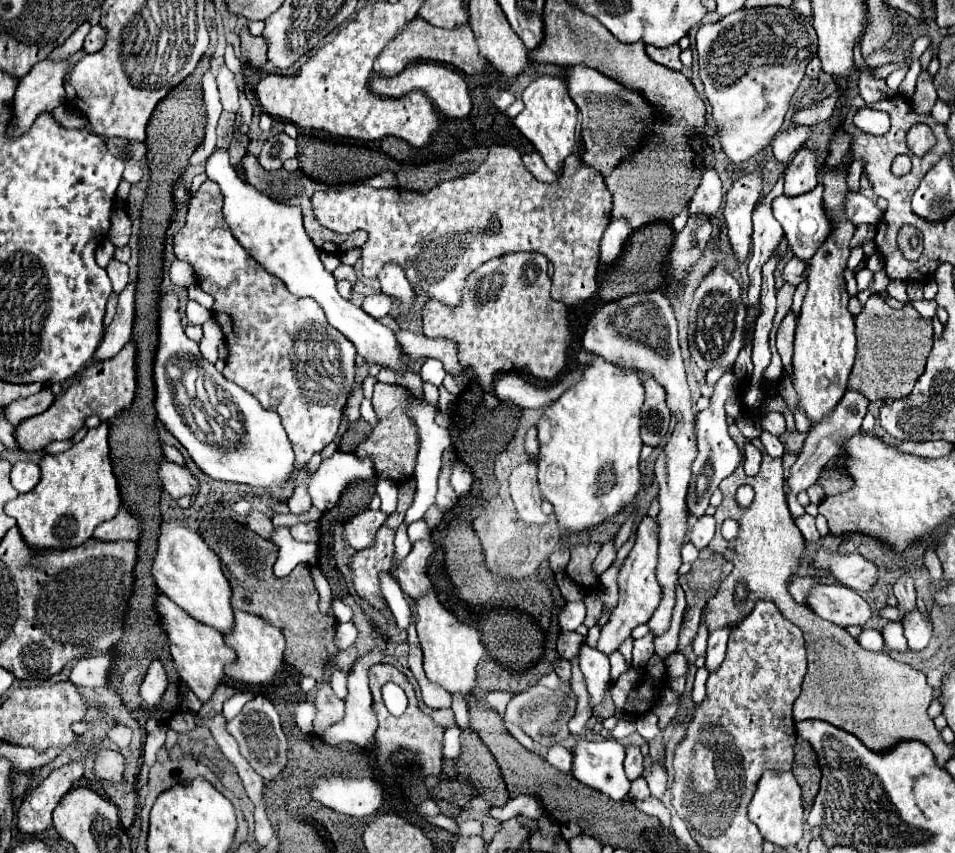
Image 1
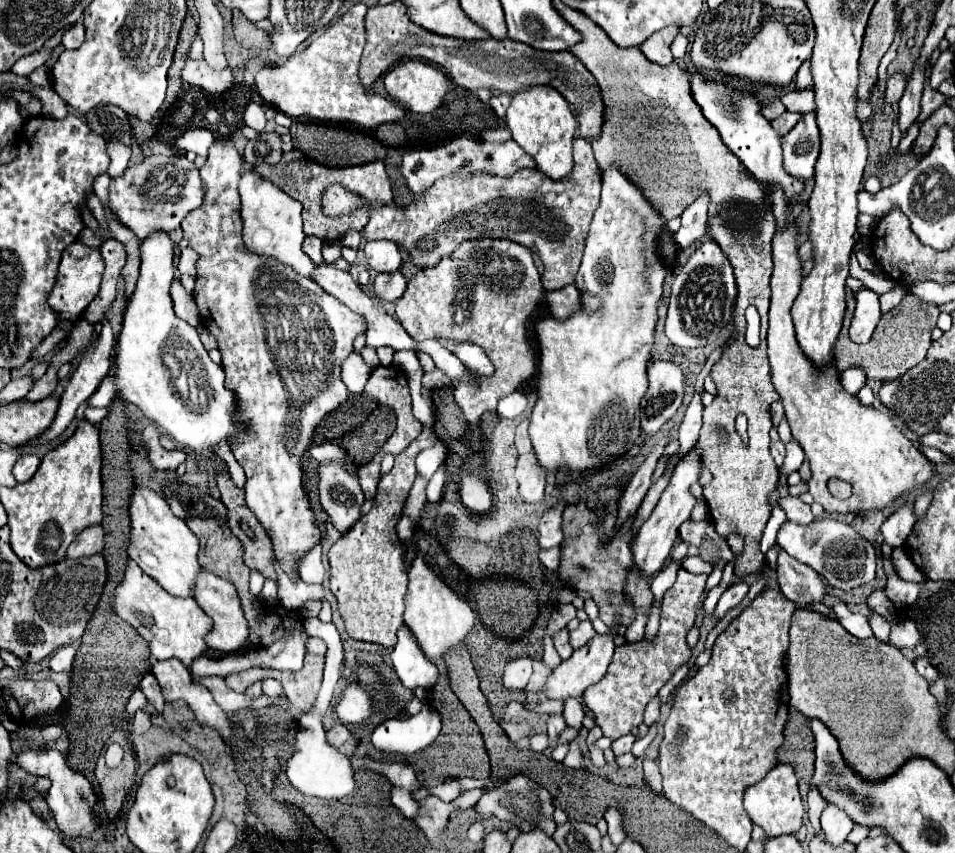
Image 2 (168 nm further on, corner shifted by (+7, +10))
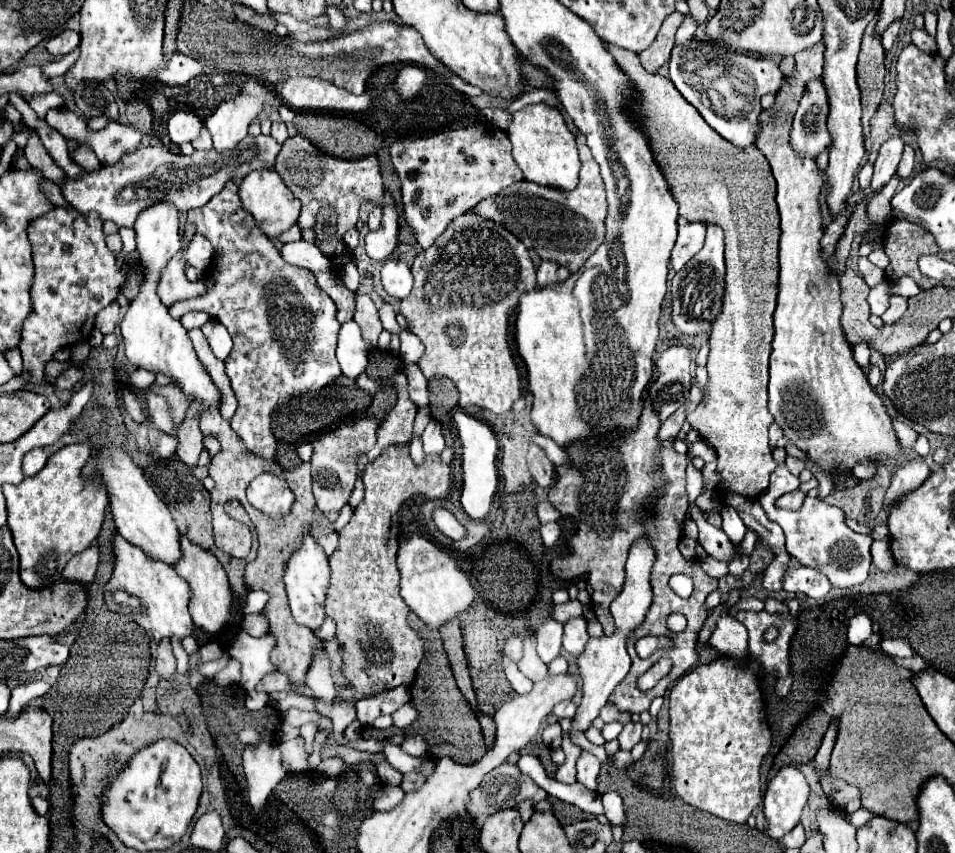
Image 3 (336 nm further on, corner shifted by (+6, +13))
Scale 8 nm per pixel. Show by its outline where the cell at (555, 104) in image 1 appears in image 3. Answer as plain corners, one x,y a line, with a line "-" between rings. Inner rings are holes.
544,103
528,105
512,115
512,123
506,133
512,143
514,161
520,165
526,181
562,191
572,191
578,185
580,159
576,141
574,135
566,129
564,117
558,109
548,107

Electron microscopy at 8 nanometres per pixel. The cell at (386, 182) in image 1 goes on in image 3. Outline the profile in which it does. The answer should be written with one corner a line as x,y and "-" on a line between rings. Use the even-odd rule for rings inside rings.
296,135
284,141
274,169
280,173
284,183
304,205
304,211
300,211
298,219
300,227
312,229
318,211
322,207
332,207
338,213
338,235
344,235
350,227
356,225
362,201
376,201
382,205
384,187
376,155
362,159
338,159
316,149
306,137

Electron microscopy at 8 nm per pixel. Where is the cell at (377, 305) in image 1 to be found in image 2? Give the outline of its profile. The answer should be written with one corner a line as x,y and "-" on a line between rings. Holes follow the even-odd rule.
401,272
377,274
377,278
373,282
373,294
385,302
395,302
397,298
401,298
405,288
407,288
407,282

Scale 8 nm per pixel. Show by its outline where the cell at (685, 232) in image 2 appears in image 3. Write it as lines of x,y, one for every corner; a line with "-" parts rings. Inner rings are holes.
688,223
678,227
678,239
672,249
672,269
680,271
704,245
704,225
702,223

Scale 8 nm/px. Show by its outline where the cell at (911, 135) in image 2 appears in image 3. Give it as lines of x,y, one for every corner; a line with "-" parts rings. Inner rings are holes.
894,177
890,183
886,183
886,185
882,187
882,191
880,191
876,197
870,199
870,203
866,205
866,217
868,217
870,223
882,225
882,223
888,219
888,215
890,215
890,211
892,211
890,199
892,199
892,195
896,193
898,183
900,183
898,177

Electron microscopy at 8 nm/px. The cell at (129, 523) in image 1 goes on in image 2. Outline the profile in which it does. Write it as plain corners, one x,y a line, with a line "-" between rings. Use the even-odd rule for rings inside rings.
101,524
89,526
87,530
83,530
75,542
71,542
71,546
67,548
67,556
69,558
79,558
79,556
91,556
95,552
101,552
105,546
105,530

